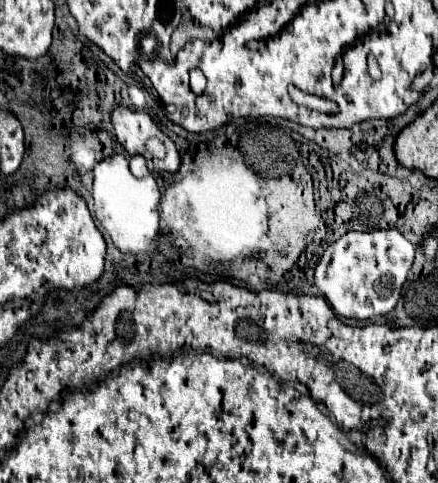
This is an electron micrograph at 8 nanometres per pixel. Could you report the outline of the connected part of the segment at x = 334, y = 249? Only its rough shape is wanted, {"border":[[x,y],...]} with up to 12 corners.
{"border":[[398,229],[348,231],[316,287],[342,317],[386,315],[414,245]]}

